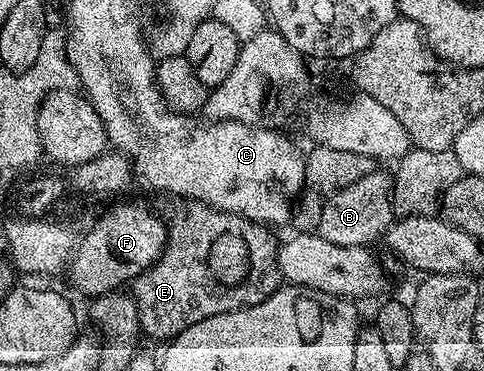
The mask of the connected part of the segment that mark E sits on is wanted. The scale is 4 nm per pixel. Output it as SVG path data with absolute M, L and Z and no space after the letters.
M187 202L183 211L178 211L174 215L174 220L168 223L168 238L166 247L157 261L148 268L143 275L138 275L132 280L132 294L136 301L138 310L138 325L143 336L151 335L154 339L169 341L175 339L184 329L196 325L196 321L204 321L208 317L216 317L220 313L232 313L241 307L251 307L260 301L269 299L270 294L277 291L280 286L280 276L278 274L278 249L279 244L274 243L274 235L269 226L261 223L254 223L250 219L245 219L243 215L232 215L228 211L217 211L214 207L208 207L205 203Z

